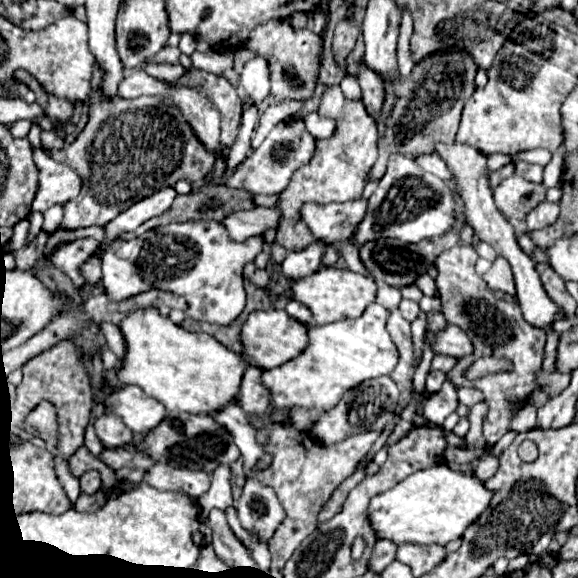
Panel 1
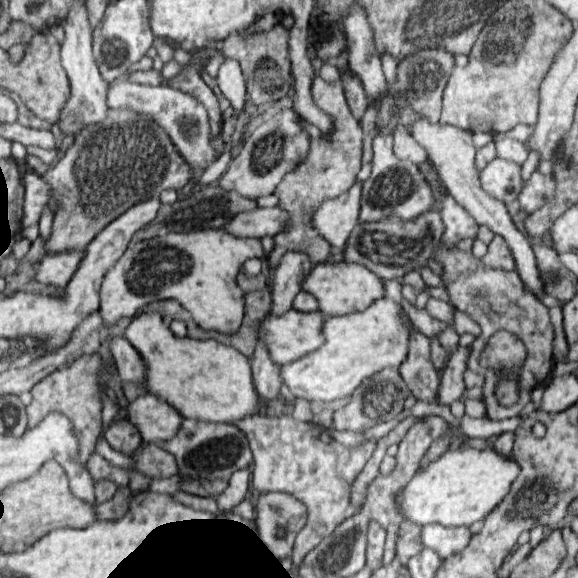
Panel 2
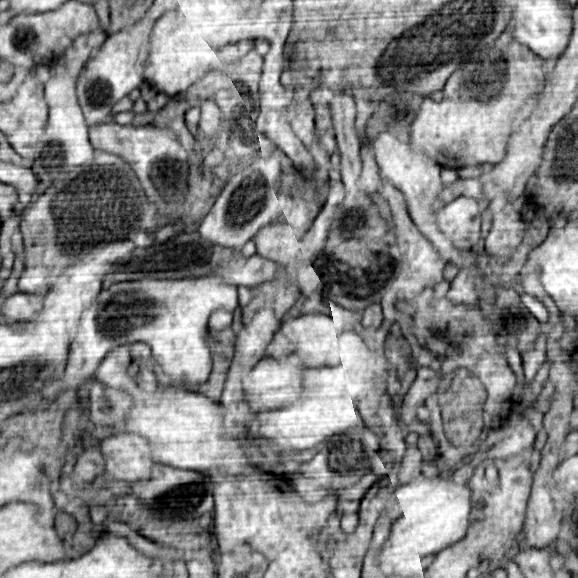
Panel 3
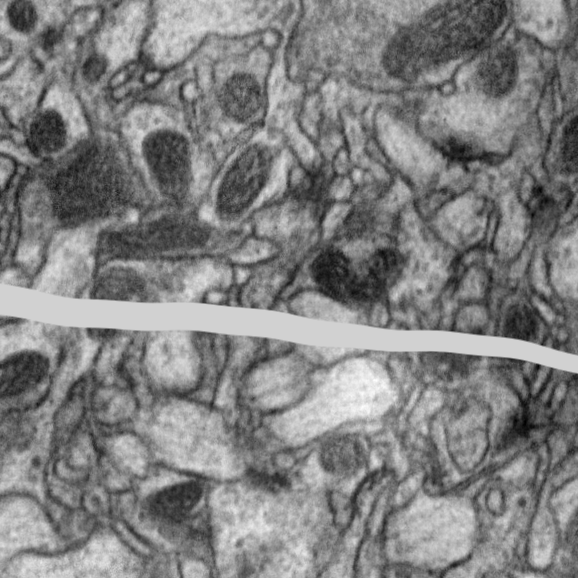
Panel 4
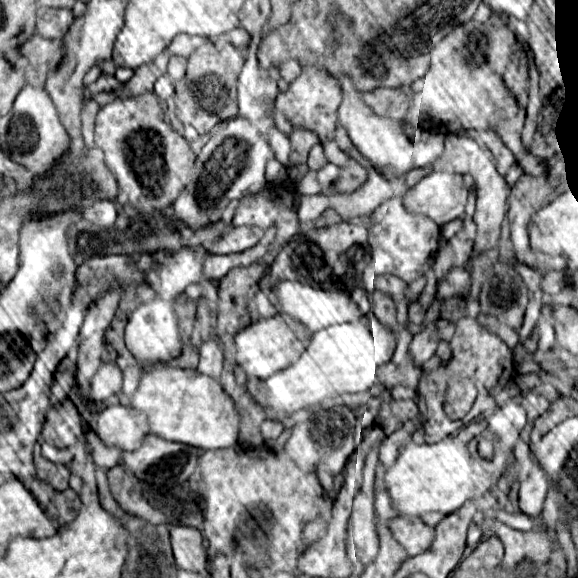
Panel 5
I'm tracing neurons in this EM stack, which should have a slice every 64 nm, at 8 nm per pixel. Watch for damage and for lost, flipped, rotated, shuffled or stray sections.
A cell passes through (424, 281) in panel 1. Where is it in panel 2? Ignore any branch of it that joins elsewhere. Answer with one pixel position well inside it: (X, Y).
(429, 277)

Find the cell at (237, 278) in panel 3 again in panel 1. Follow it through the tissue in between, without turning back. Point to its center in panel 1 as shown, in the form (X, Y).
(244, 224)

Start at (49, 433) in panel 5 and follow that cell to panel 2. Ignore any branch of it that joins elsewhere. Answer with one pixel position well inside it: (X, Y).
(122, 435)

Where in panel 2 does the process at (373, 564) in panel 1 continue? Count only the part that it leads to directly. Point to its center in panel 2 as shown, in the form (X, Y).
(408, 539)

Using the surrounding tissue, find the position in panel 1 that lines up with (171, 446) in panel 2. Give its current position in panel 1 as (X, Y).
(159, 438)

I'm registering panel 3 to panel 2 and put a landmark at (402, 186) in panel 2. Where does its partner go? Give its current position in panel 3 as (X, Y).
(368, 218)

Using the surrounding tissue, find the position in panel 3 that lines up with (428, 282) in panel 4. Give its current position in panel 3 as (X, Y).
(421, 283)

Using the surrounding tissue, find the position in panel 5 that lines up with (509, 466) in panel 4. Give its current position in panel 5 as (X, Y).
(499, 413)

